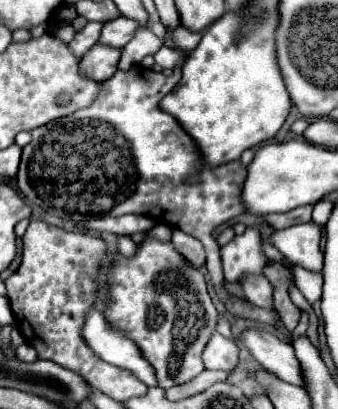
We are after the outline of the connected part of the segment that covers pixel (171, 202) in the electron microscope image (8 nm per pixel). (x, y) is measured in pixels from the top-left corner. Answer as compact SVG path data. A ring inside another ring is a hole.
M135 65L129 71L117 71L109 81L103 83L103 89L95 103L87 109L79 109L73 115L55 119L43 127L31 131L33 141L23 149L17 185L21 193L45 213L71 219L71 221L91 221L99 217L117 217L125 213L133 215L151 215L157 221L165 221L187 235L199 237L207 251L207 269L214 284L216 294L225 303L228 293L224 289L224 275L219 245L213 237L213 231L245 213L245 205L241 201L241 189L247 177L247 169L241 161L233 161L219 167L209 167L199 153L195 141L183 131L177 119L165 111L161 111L159 101L177 85L181 79L181 67L173 70L173 75L153 73L143 65Z

